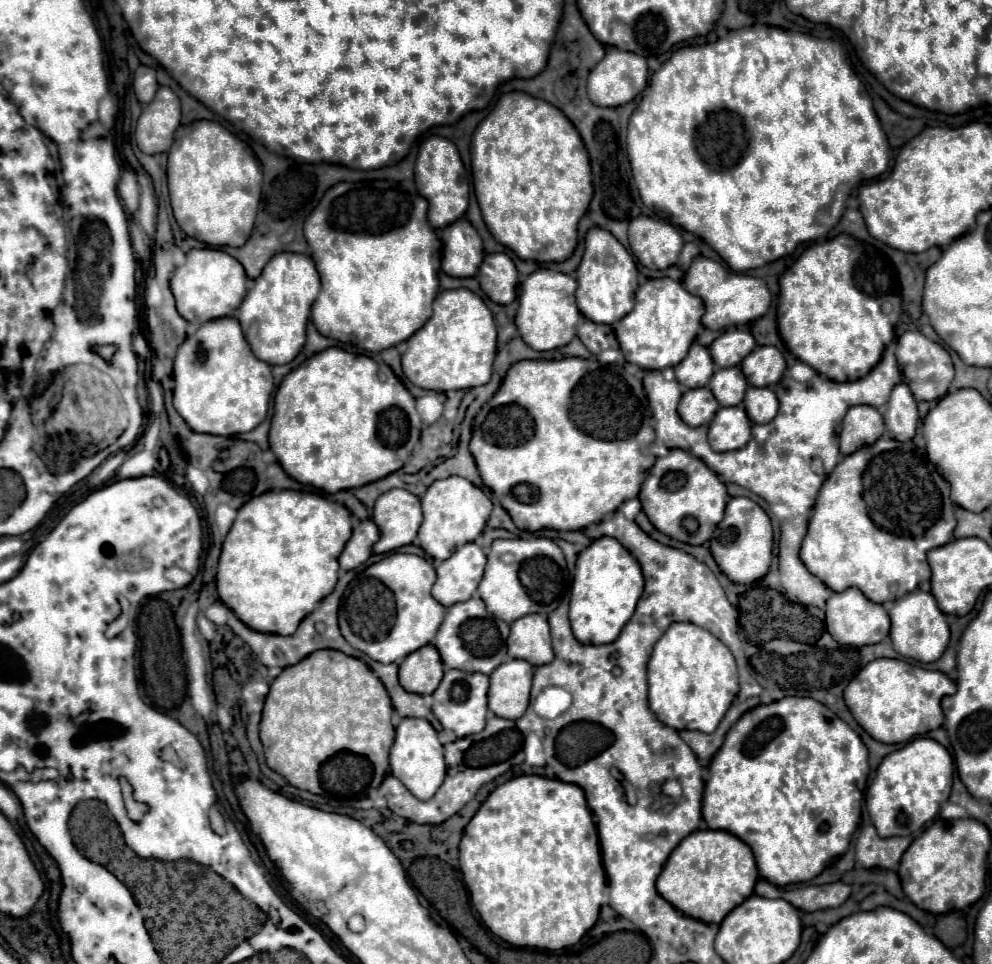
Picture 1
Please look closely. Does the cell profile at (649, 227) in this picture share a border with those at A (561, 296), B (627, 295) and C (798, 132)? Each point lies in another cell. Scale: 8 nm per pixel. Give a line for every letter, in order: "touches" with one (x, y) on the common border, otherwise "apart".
A: apart
B: touches (632, 255)
C: touches (672, 223)

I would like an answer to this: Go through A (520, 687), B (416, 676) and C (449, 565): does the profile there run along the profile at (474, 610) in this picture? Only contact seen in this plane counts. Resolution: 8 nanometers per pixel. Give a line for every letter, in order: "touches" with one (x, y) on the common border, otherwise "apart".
A: touches (498, 666)
B: touches (439, 654)
C: touches (460, 601)

